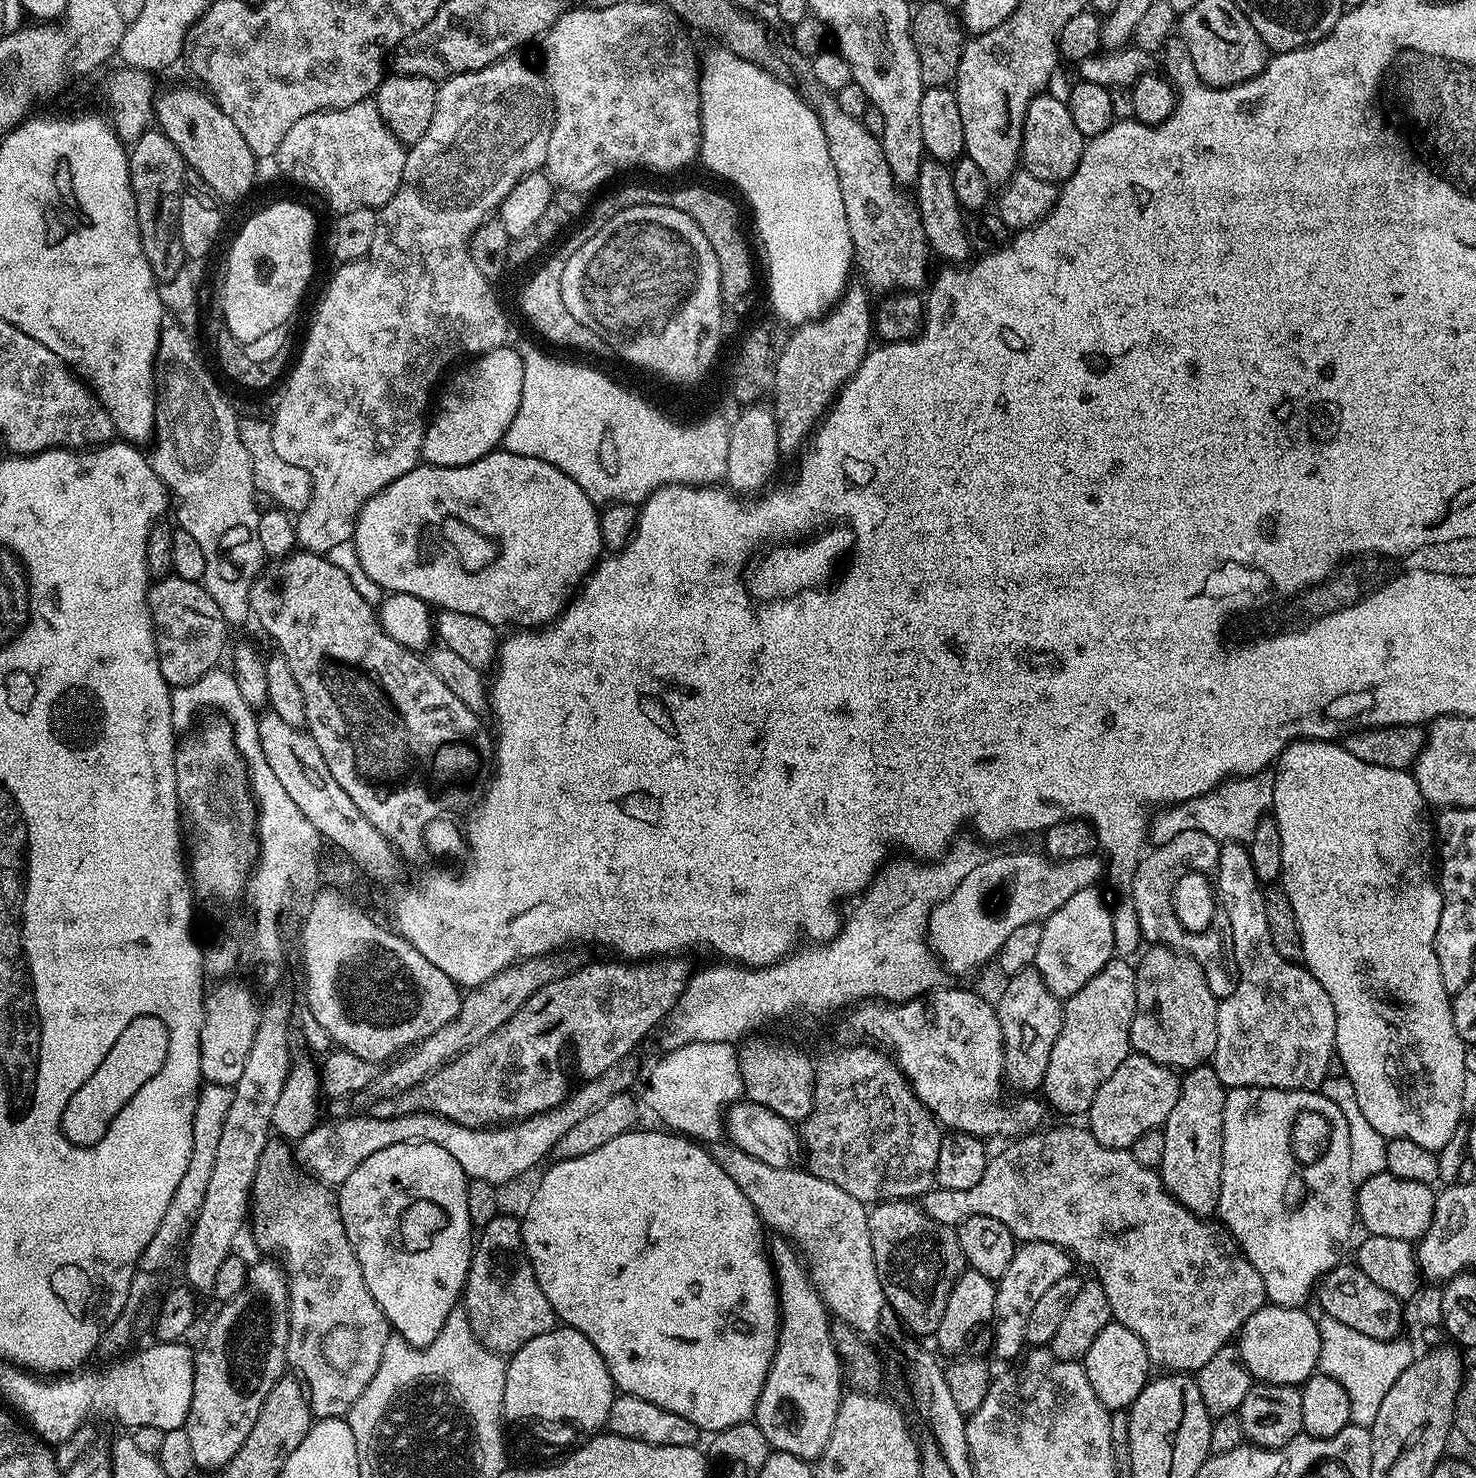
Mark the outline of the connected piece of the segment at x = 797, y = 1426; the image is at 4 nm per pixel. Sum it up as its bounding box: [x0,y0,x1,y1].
[754,1238,842,1462]

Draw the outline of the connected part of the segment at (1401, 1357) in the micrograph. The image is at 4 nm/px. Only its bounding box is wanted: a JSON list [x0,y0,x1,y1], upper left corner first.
[1319,1316,1413,1429]

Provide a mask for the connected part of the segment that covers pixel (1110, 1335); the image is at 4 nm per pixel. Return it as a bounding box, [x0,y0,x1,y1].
[1082,1322,1150,1410]

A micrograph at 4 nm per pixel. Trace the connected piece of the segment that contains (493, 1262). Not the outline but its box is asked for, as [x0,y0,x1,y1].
[462,1215,558,1358]

